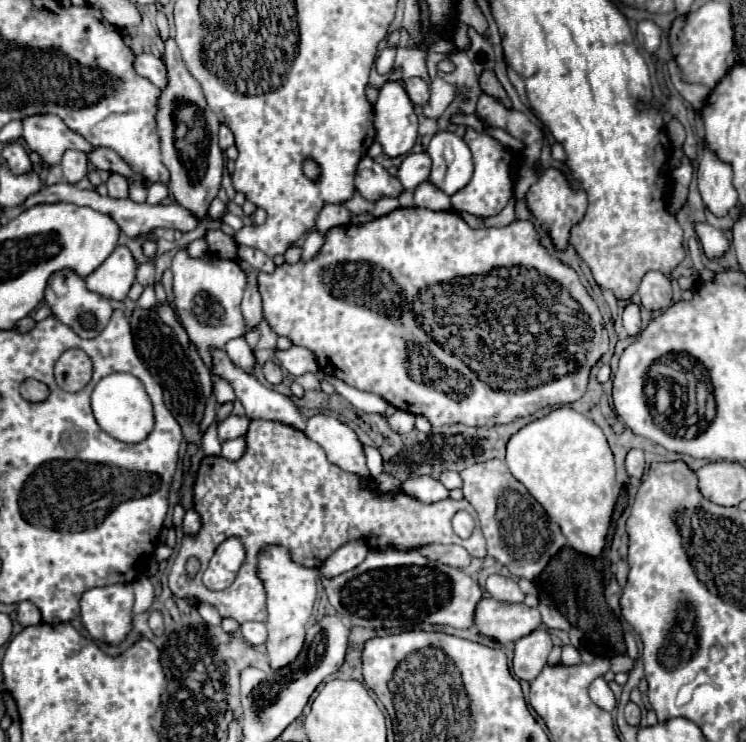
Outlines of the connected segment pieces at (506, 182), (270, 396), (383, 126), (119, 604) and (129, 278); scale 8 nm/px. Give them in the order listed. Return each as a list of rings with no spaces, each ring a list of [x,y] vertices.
[[[467,129],[463,139],[473,153],[475,173],[473,173],[471,181],[453,195],[453,211],[457,211],[457,213],[467,211],[477,217],[497,215],[507,205],[507,199],[511,197],[511,191],[513,191],[515,159],[499,141],[495,141],[493,137],[489,137],[485,133],[477,133],[475,129]]]
[[[211,349],[211,373],[213,373],[215,377],[227,381],[227,383],[233,387],[233,391],[235,391],[237,399],[243,403],[245,415],[247,415],[249,419],[279,421],[279,423],[285,423],[285,425],[291,425],[291,427],[303,431],[305,419],[301,417],[301,413],[299,413],[299,409],[295,407],[295,403],[293,403],[289,397],[285,397],[285,395],[281,395],[281,393],[277,393],[277,391],[273,391],[273,389],[261,385],[251,373],[243,371],[241,367],[237,367],[237,365],[229,359],[229,355],[225,353],[225,349]]]
[[[385,83],[373,105],[375,139],[387,157],[401,157],[417,141],[417,115],[401,83]]]
[[[105,585],[83,591],[81,595],[81,621],[93,639],[107,643],[121,643],[131,631],[133,587]]]
[[[119,245],[91,275],[85,277],[85,285],[89,291],[95,291],[107,299],[121,301],[135,283],[135,275],[137,263],[131,251]]]

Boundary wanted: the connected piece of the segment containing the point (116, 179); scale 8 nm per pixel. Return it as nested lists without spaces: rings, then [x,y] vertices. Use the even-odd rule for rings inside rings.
[[[111,173],[105,185],[107,185],[111,197],[127,197],[127,195],[129,195],[127,179],[125,179],[123,175],[119,175],[119,173]]]

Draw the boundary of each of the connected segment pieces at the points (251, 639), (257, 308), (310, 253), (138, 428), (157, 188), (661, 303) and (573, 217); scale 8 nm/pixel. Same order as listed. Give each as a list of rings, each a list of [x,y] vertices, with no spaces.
[[[243,623],[241,633],[243,633],[243,639],[251,645],[261,645],[267,639],[265,623]]]
[[[239,259],[243,263],[243,269],[247,271],[249,275],[249,285],[245,289],[245,295],[243,295],[243,303],[241,303],[241,311],[243,311],[243,319],[245,319],[245,327],[247,331],[251,331],[253,327],[257,327],[261,321],[263,321],[263,309],[261,309],[261,295],[257,291],[257,283],[255,283],[255,275],[257,271],[253,271],[253,267]]]
[[[311,231],[303,243],[303,259],[307,261],[307,259],[315,257],[317,251],[321,249],[321,245],[323,245],[323,235],[319,235],[317,231]]]
[[[111,373],[103,377],[91,393],[91,409],[99,427],[121,443],[141,443],[153,431],[155,417],[151,399],[143,383],[129,373]]]
[[[154,182],[150,184],[147,192],[147,202],[152,205],[160,204],[168,195],[169,191],[166,185],[160,182]]]
[[[651,271],[639,285],[639,297],[647,311],[663,311],[671,305],[671,281],[663,273]]]
[[[545,169],[541,173],[541,177],[537,179],[537,183],[529,189],[527,205],[533,211],[533,215],[543,223],[543,227],[549,231],[555,247],[565,249],[565,245],[569,241],[571,225],[577,223],[587,211],[587,195],[583,195],[583,191],[579,191],[579,189],[573,191],[571,183],[565,179],[565,175],[561,171]]]

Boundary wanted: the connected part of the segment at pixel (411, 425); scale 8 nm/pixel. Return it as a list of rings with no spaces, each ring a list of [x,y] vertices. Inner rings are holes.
[[[397,409],[395,415],[387,417],[387,423],[389,423],[389,427],[391,427],[395,433],[409,433],[409,431],[415,429],[415,415]]]

